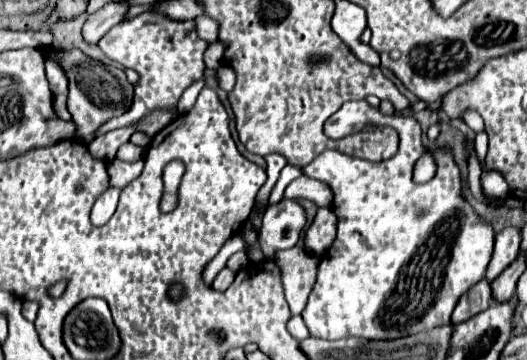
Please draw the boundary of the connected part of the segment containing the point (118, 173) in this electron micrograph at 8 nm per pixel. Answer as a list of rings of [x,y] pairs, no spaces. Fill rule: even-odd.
[[[120,159],[108,161],[108,177],[110,177],[110,187],[124,189],[132,179],[136,179],[142,173],[144,161],[134,161],[134,163],[124,163]]]

